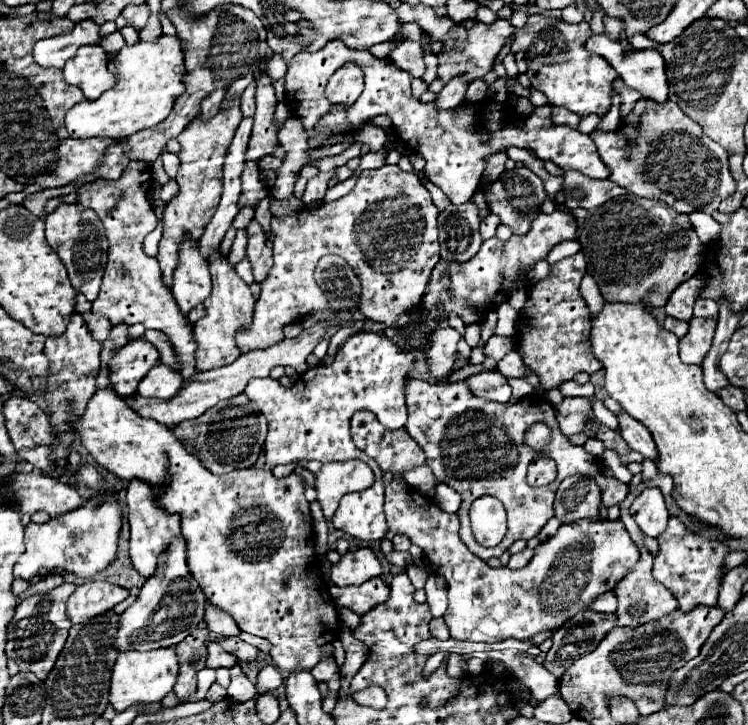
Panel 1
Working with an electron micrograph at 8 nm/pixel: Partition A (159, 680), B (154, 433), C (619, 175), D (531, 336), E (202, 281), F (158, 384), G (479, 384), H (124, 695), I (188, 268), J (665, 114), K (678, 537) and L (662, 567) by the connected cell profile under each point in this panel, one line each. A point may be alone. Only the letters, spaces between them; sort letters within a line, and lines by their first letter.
A H
B
C J
D
E I
F
G
K L

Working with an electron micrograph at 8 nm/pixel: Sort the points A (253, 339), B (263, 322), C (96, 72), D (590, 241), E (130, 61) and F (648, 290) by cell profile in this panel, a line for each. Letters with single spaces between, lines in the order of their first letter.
A B
C
D F
E

